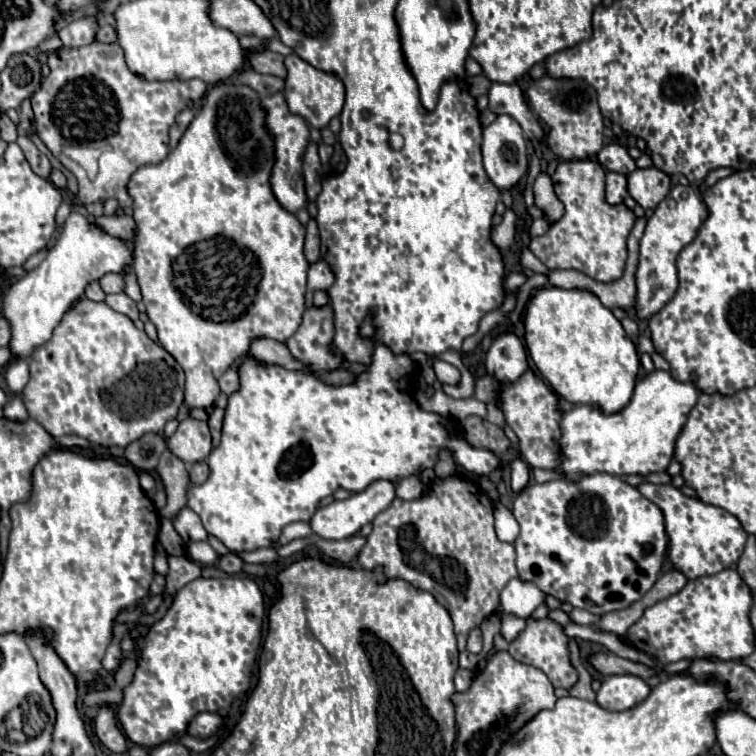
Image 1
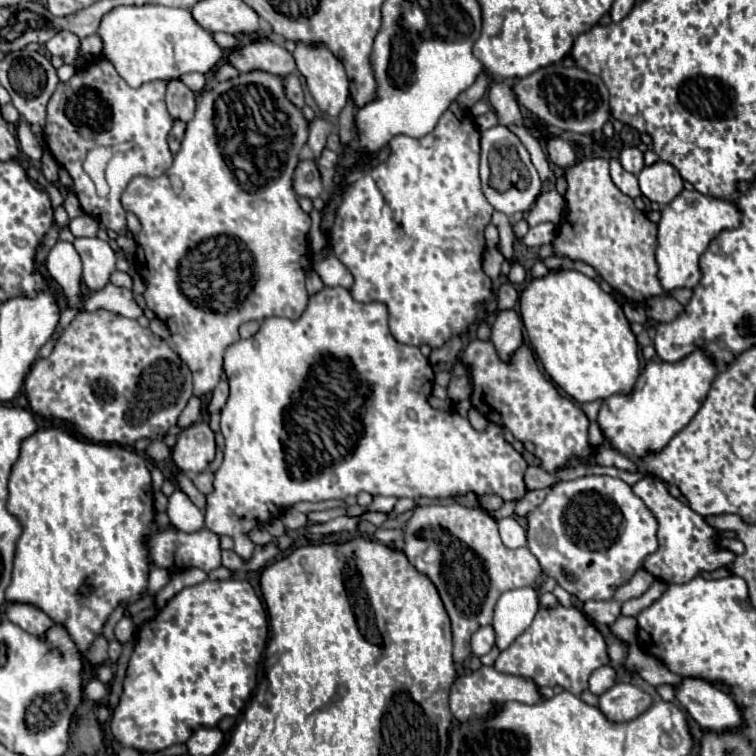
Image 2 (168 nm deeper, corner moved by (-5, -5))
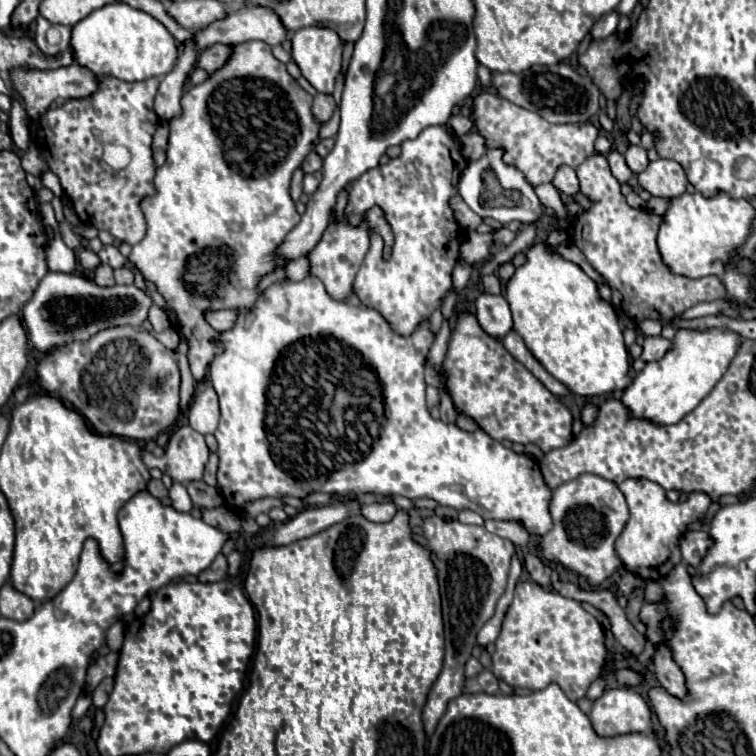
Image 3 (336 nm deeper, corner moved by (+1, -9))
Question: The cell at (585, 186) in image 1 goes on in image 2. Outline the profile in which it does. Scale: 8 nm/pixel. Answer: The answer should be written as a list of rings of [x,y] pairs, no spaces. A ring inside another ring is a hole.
[[[582,158],[574,168],[570,168],[566,172],[566,180],[568,180],[568,192],[566,192],[566,204],[568,204],[568,214],[566,220],[562,220],[560,230],[554,244],[556,254],[560,256],[568,256],[572,260],[582,260],[590,266],[594,266],[600,276],[628,302],[632,304],[646,304],[648,298],[654,296],[672,296],[676,298],[680,304],[688,304],[692,290],[690,288],[676,288],[674,292],[666,292],[658,280],[658,264],[654,264],[654,244],[656,244],[656,232],[658,226],[648,220],[648,216],[644,212],[640,212],[632,198],[622,194],[616,184],[610,178],[610,170],[608,170],[608,160],[606,158]]]

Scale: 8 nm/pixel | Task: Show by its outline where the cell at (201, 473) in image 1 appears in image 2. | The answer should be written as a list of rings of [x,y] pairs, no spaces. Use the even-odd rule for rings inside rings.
[[[210,470],[196,474],[196,476],[192,478],[192,482],[194,482],[194,486],[196,486],[202,494],[206,494],[206,496],[214,490],[214,486],[212,486],[212,482],[214,482],[214,474],[212,474]]]

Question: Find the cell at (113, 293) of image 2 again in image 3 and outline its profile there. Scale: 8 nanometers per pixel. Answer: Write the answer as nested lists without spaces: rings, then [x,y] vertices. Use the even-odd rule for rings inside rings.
[[[100,264],[100,268],[94,272],[94,282],[98,286],[114,286],[112,280],[112,268],[108,264]]]

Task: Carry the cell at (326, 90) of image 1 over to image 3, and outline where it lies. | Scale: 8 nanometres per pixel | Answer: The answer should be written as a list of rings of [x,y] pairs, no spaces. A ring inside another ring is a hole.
[[[330,28],[296,30],[292,36],[292,60],[320,94],[332,94],[342,66],[342,42]]]

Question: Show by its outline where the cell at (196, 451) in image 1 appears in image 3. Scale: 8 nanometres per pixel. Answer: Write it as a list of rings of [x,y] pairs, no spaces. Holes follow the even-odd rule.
[[[180,426],[172,432],[166,452],[158,458],[156,466],[174,482],[190,482],[202,478],[206,462],[208,446],[204,436],[190,426]]]

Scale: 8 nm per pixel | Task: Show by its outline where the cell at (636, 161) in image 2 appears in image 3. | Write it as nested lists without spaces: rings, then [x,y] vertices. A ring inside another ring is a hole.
[[[628,146],[624,158],[626,158],[628,168],[634,174],[640,174],[648,166],[648,156],[644,156],[644,148],[642,146]]]

